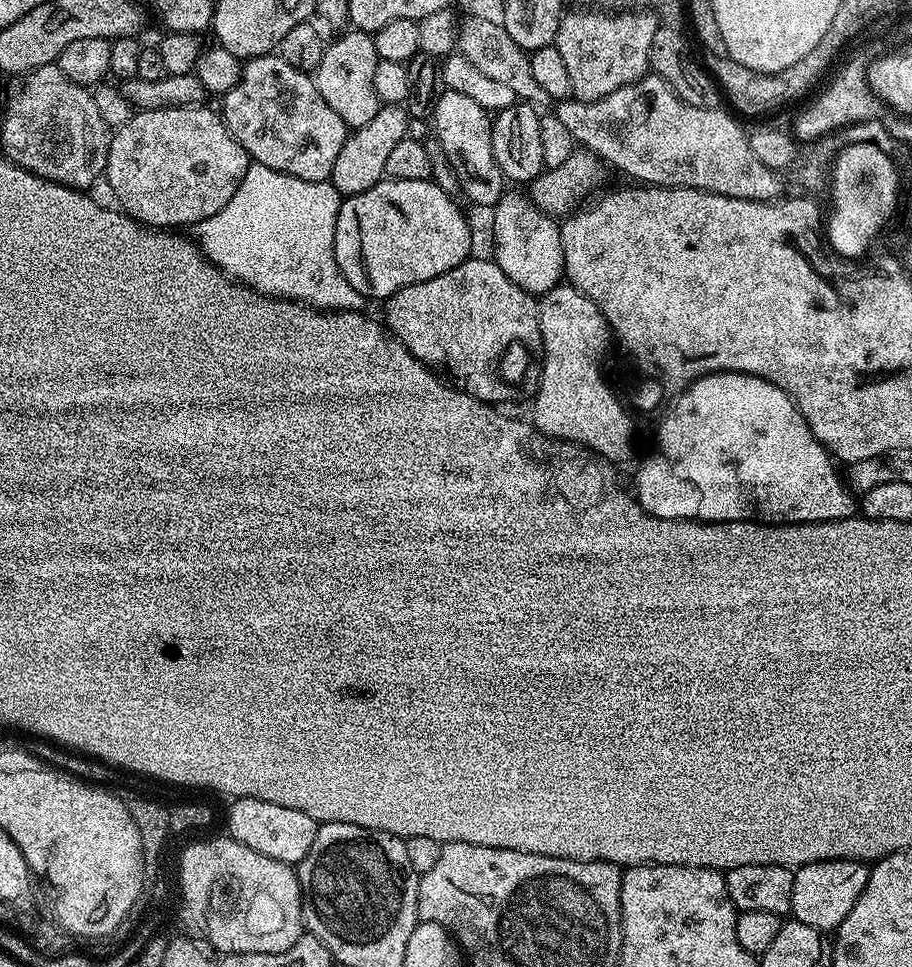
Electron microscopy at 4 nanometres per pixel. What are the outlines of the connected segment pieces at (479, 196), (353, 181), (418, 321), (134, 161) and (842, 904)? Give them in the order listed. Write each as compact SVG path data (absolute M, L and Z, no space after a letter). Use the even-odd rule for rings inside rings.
M447 90L442 98L438 98L438 106L430 117L431 131L456 174L459 191L464 191L474 203L488 209L495 206L506 191L506 181L494 162L492 121L493 117L485 108L478 106L478 102Z
M385 103L378 114L374 114L374 119L366 122L366 126L349 131L330 177L341 197L362 194L362 190L370 190L370 186L385 179L386 158L393 152L394 146L398 146L398 142L407 137L409 119L407 111L401 105L399 108L396 104Z
M495 259L463 260L454 266L454 270L438 274L438 278L398 290L388 297L383 308L382 320L387 331L403 342L413 358L443 374L455 387L475 400L504 406L507 400L527 401L535 397L536 388L540 385L540 361L544 351L540 333L540 306L533 293L522 290L522 286L510 282L510 278L502 274Z
M197 106L195 108L167 108L166 110L146 110L145 112L137 111L128 121L115 129L111 133L108 142L108 167L106 169L106 181L112 187L112 192L116 195L115 203L132 219L139 224L147 224L149 228L158 228L161 230L180 230L183 224L194 226L222 210L226 202L234 195L234 190L238 190L238 182L242 182L242 177L246 174L250 163L248 151L244 149L238 141L230 134L230 130L224 124L223 115L219 111L211 112L208 106Z
M823 860L807 864L794 872L791 919L828 934L854 910L854 902L862 894L870 868L863 860Z

